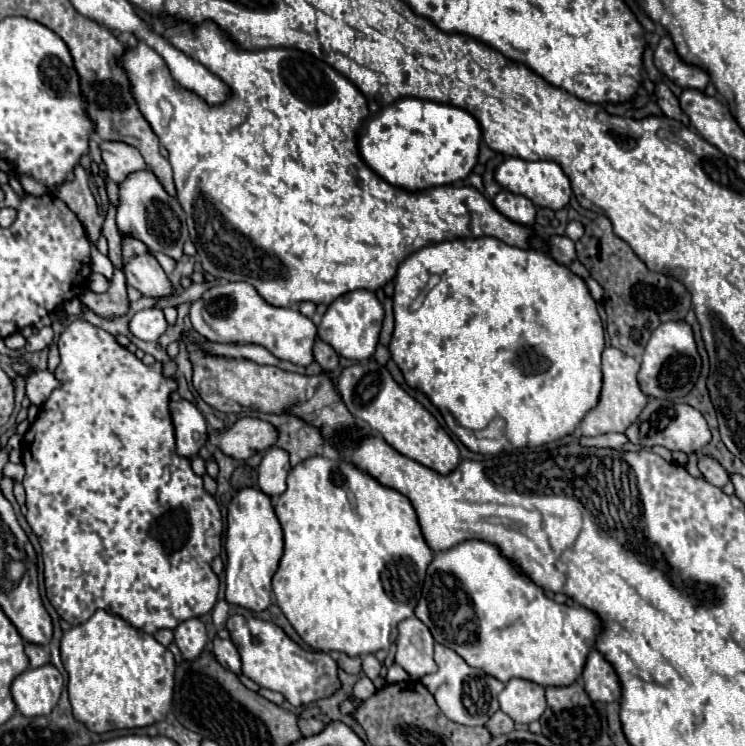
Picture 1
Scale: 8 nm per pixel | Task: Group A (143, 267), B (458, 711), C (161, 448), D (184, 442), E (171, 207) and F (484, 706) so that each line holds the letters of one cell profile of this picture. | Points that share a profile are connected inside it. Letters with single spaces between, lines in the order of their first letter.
A
B F
C
D
E

